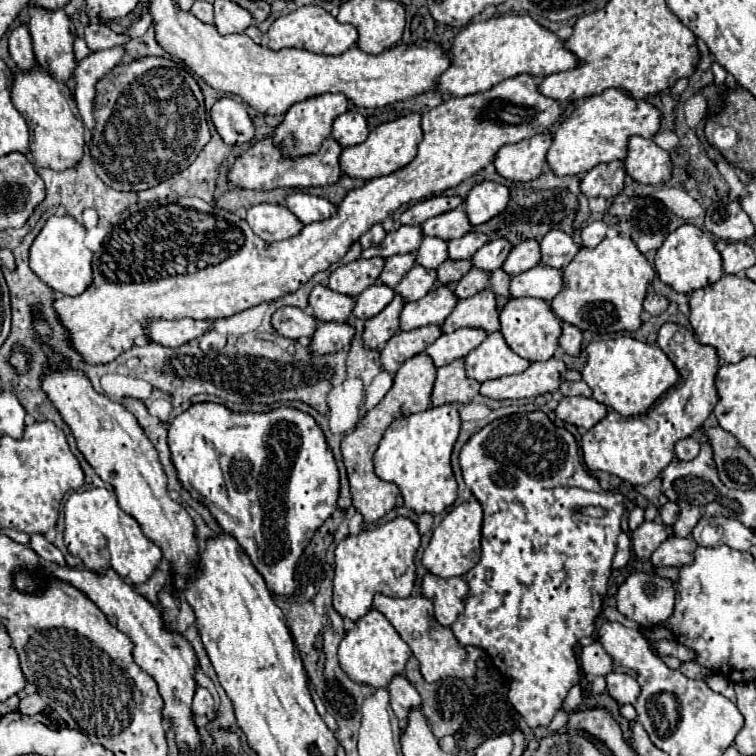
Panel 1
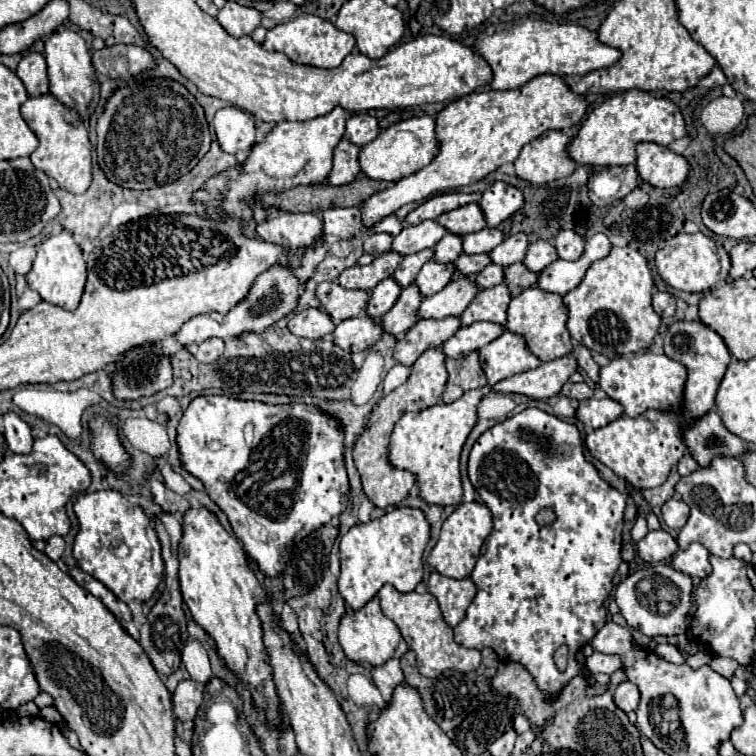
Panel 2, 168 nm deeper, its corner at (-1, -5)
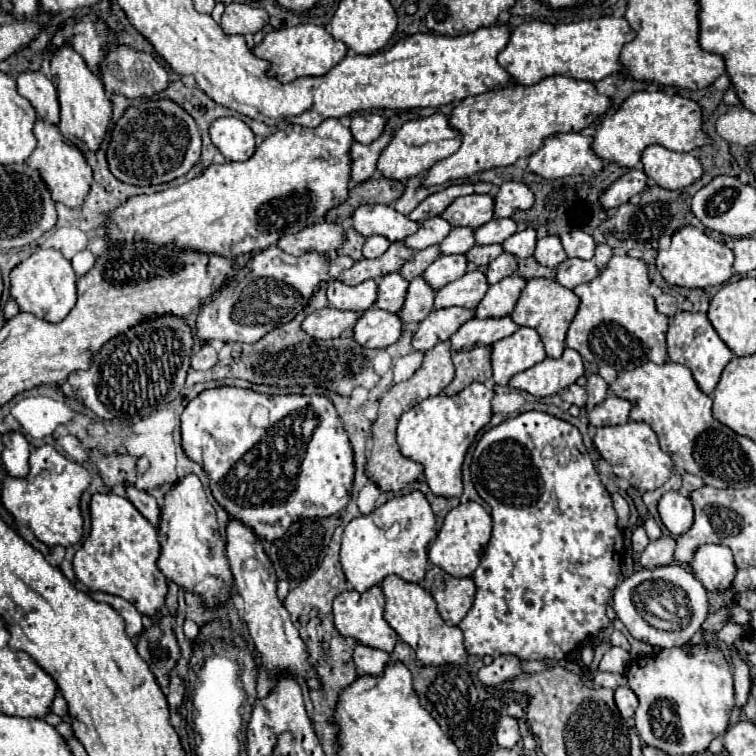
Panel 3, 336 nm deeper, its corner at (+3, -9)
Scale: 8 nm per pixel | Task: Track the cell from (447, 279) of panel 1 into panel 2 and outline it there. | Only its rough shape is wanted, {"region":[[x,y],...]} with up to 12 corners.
{"region":[[489,253],[459,255],[455,267],[463,275],[475,275],[491,263]]}

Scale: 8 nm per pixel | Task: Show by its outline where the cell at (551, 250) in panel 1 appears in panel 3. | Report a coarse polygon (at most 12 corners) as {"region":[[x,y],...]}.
{"region":[[581,229],[563,233],[567,257],[591,259],[595,241]]}

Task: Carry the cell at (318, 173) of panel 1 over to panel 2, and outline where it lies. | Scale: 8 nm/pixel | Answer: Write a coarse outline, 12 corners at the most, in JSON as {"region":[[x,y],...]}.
{"region":[[343,139],[335,147],[331,185],[355,181],[361,147]]}

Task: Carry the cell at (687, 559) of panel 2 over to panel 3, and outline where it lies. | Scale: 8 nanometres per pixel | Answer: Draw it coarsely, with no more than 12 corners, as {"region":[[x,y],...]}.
{"region":[[699,545],[689,569],[707,591],[727,589],[737,571],[723,545]]}

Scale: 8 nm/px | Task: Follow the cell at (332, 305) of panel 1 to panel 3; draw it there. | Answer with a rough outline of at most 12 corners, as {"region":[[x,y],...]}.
{"region":[[371,279],[355,287],[329,281],[329,305],[363,313],[375,303]]}

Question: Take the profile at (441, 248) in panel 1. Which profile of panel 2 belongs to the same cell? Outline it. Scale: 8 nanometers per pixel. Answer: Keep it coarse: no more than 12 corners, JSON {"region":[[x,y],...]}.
{"region":[[447,233],[435,245],[435,261],[451,263],[463,253],[463,237]]}

